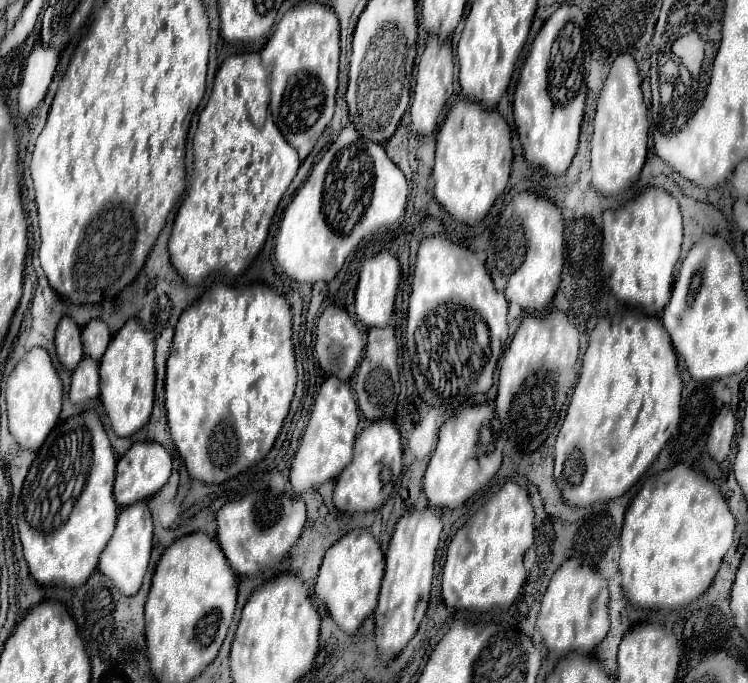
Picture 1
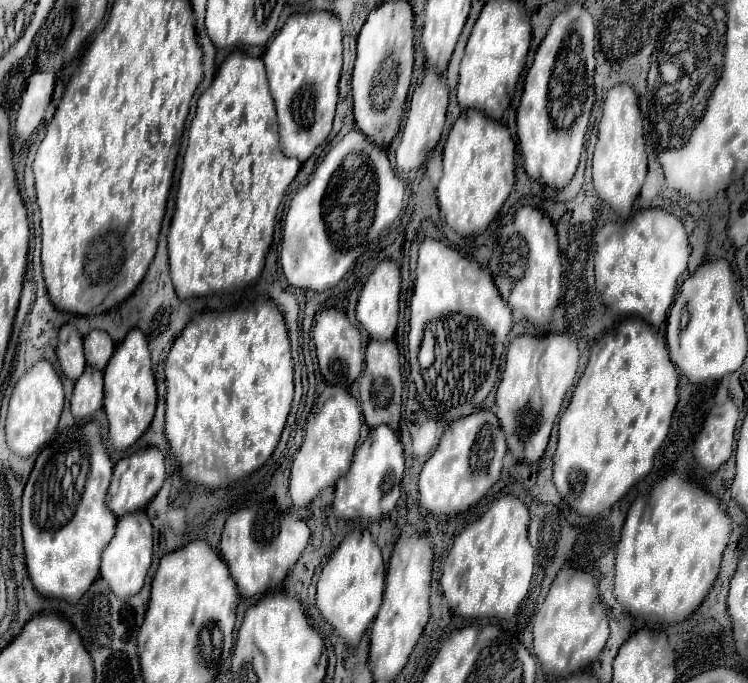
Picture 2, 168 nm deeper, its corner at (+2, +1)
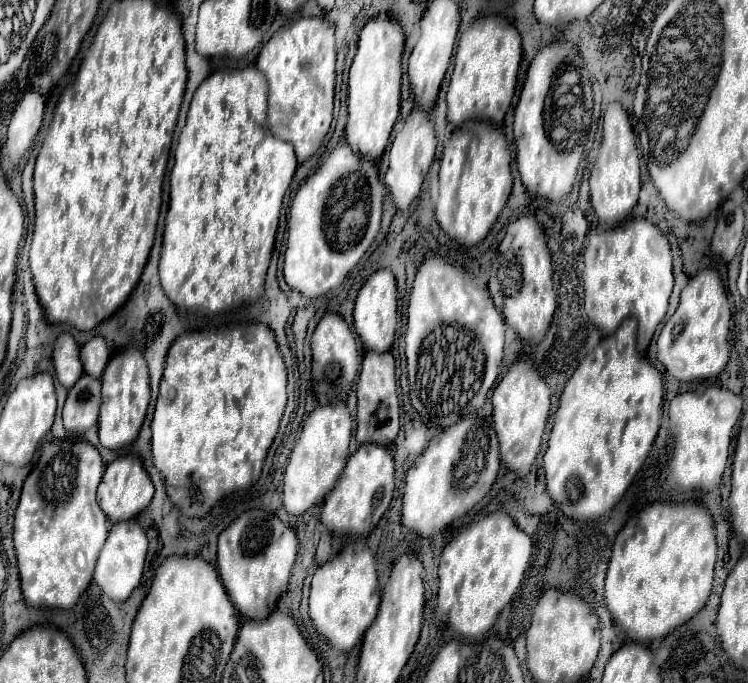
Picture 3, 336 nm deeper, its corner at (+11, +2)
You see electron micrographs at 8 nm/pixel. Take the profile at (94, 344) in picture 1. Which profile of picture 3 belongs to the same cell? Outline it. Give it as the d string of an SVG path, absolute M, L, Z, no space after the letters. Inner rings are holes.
M94 337L82 347L80 357L82 357L84 371L88 375L100 379L106 365L108 365L108 361L110 361L110 351L108 351L108 345L106 345L106 341L102 337Z

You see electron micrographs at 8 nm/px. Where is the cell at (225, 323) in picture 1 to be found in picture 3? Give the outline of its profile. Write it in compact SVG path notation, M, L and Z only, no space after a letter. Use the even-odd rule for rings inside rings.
M262 323L252 325L248 333L244 335L240 327L216 333L188 331L168 351L152 419L152 459L166 481L170 501L186 517L206 517L222 497L254 485L262 475L264 459L278 433L286 405L286 365L270 327Z

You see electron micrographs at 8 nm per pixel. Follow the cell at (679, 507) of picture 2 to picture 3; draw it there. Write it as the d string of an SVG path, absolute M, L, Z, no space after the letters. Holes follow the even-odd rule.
M652 503L618 533L606 573L604 597L616 625L632 641L650 643L690 621L708 601L716 565L716 537L710 511L698 503Z

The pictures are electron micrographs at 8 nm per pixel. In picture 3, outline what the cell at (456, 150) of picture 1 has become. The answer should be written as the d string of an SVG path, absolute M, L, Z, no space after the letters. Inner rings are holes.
M468 121L458 131L454 131L450 145L444 149L442 167L440 167L440 195L436 201L436 219L442 231L460 241L466 247L474 247L486 239L492 225L496 223L500 211L504 209L512 191L512 173L510 173L510 151L506 137L492 129L486 121Z

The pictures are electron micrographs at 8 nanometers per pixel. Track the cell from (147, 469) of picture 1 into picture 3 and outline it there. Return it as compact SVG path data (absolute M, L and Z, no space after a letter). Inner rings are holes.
M124 455L124 457L118 457L116 461L112 461L106 467L106 473L98 487L98 503L112 523L120 523L124 519L132 519L138 513L142 513L150 505L152 495L154 495L154 485L150 481L150 477L148 477L142 461L132 455Z

